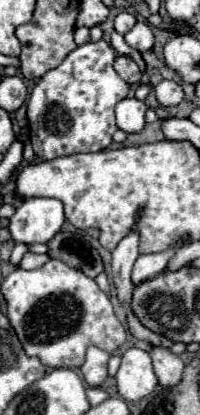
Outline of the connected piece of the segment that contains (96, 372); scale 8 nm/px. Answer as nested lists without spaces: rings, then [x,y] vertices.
[[[89,346],[87,360],[81,366],[81,374],[89,386],[101,386],[107,378],[107,360],[109,354],[97,346]]]

